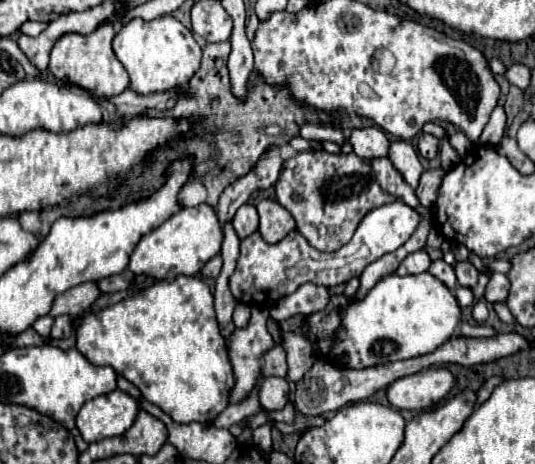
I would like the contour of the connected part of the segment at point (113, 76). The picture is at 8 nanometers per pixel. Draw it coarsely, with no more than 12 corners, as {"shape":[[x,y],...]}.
{"shape":[[113,25],[65,33],[49,71],[97,99],[119,95],[129,75],[111,49]]}

